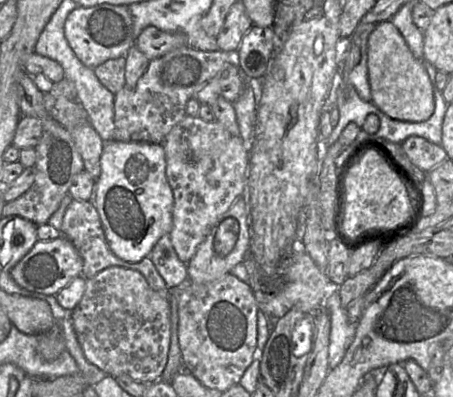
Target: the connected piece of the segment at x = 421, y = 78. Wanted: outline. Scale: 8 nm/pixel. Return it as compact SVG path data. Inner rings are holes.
M391 21L379 23L368 38L368 79L372 103L392 119L424 122L435 109L433 86L422 61L416 59Z

